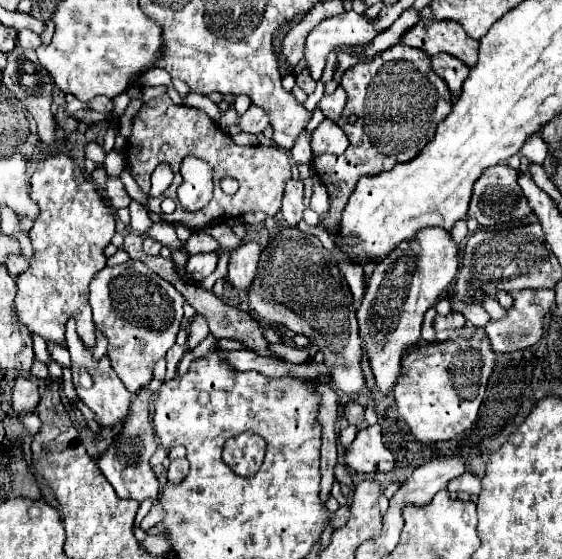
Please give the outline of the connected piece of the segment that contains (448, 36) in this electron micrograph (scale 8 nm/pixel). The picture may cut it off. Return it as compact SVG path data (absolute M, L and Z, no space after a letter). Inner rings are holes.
M420 20L414 28L406 32L402 44L424 50L434 56L438 52L446 52L458 60L462 60L468 68L472 68L478 60L478 42L466 38L466 32L456 22L426 22Z

